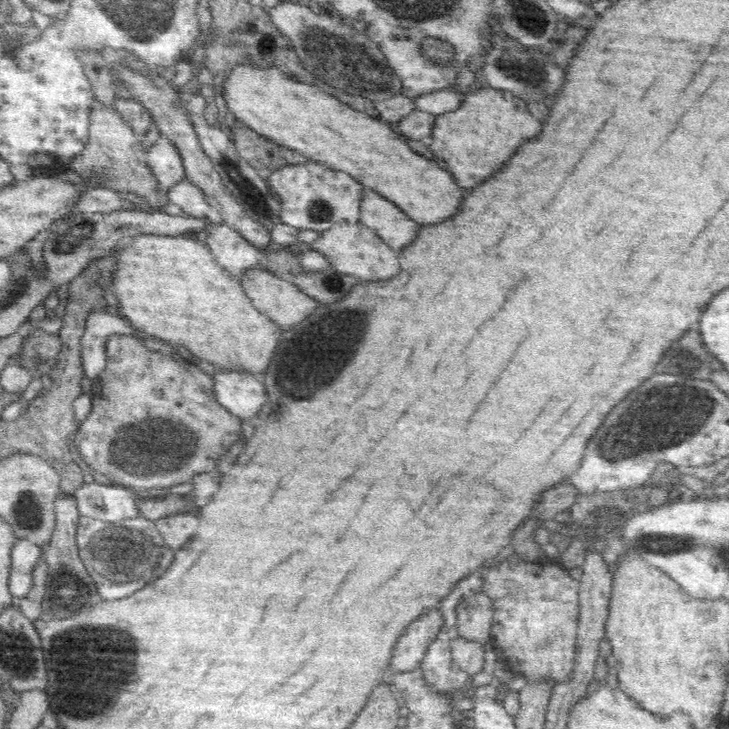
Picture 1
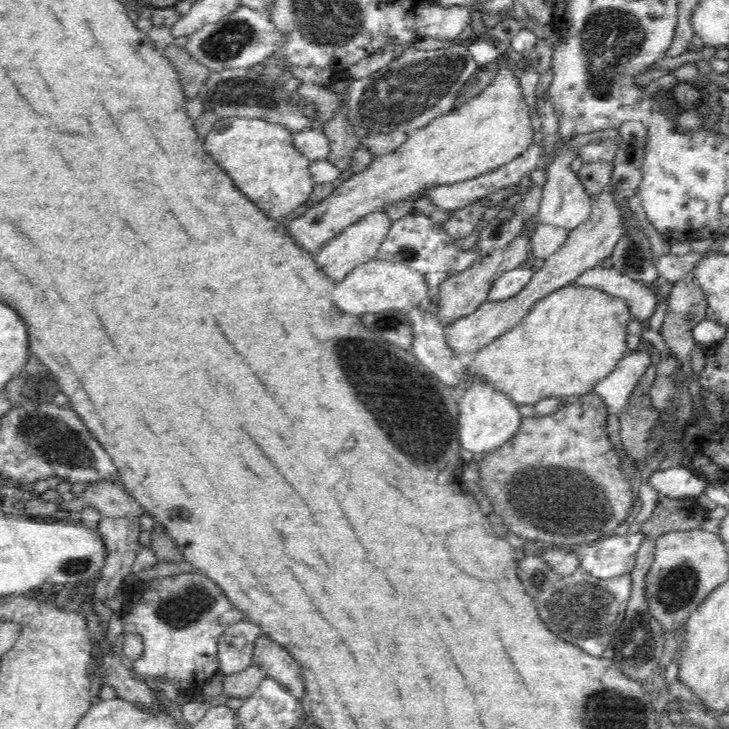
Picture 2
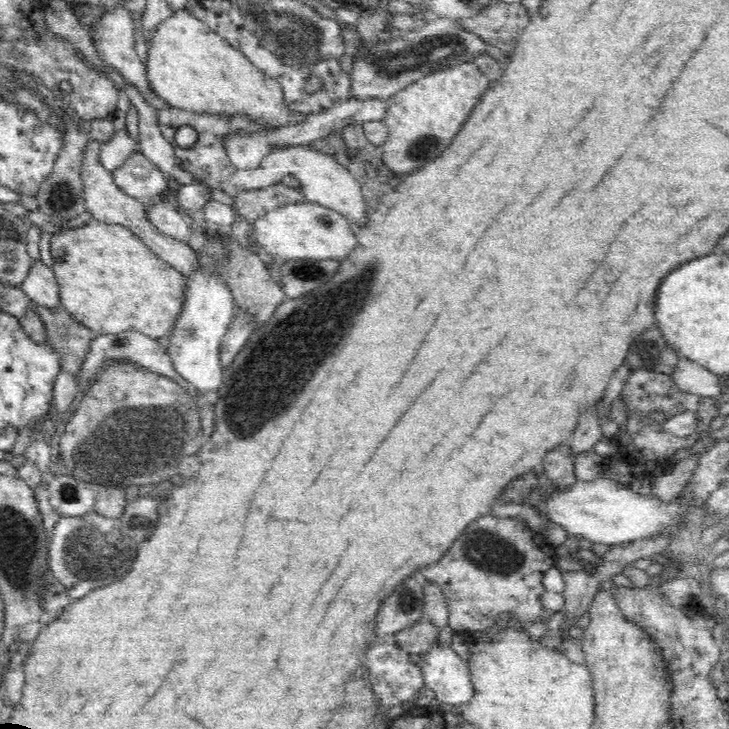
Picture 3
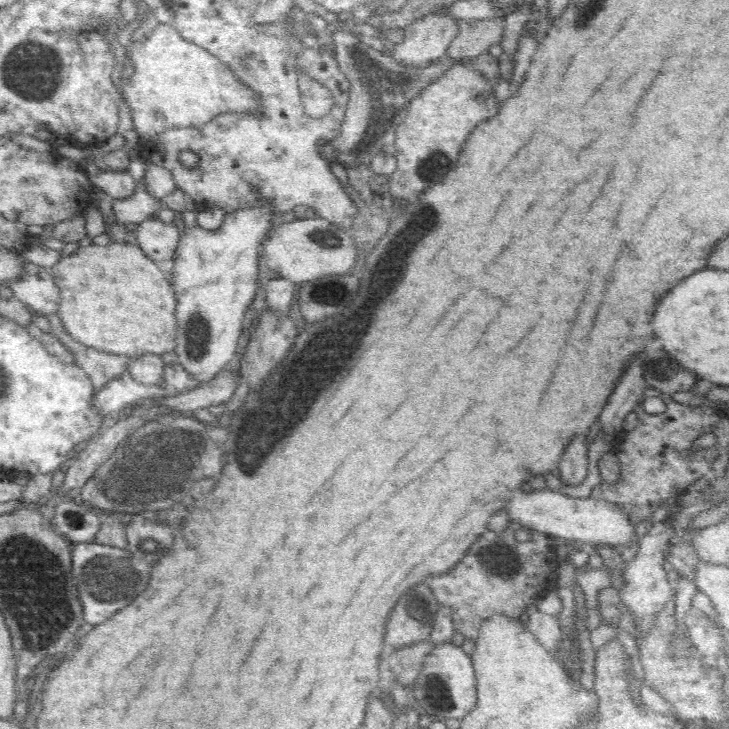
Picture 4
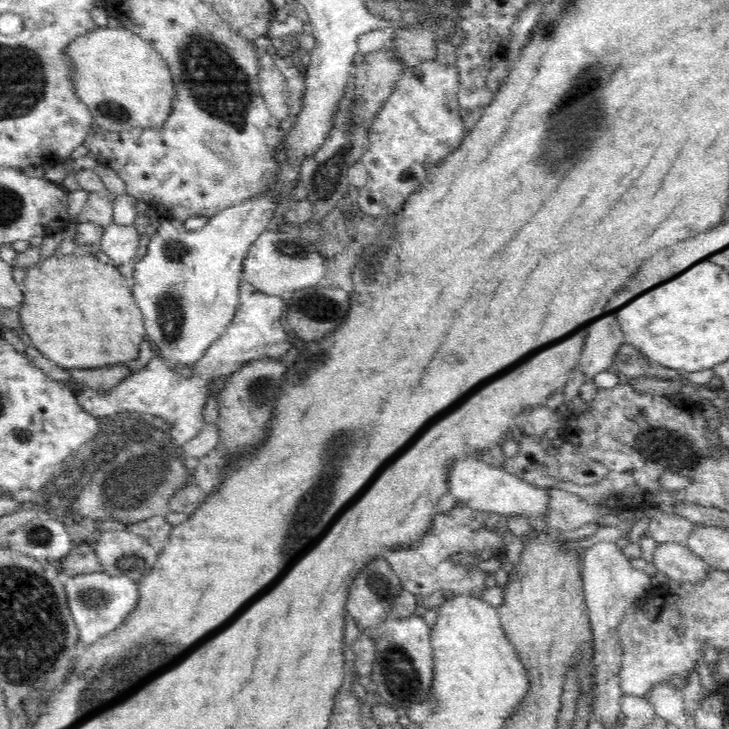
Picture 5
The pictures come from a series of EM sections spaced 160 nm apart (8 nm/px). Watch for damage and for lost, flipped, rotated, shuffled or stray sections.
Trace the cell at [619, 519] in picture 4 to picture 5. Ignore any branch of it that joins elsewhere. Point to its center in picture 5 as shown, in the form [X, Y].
[487, 489]

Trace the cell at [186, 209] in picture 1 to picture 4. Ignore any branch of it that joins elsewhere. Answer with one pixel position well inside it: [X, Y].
[136, 209]

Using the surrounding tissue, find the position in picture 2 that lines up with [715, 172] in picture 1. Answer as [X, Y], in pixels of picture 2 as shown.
[17, 194]

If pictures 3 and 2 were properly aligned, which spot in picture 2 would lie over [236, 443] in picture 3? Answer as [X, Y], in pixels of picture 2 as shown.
[447, 491]

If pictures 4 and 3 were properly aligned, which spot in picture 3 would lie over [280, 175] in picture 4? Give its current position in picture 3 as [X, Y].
[271, 148]

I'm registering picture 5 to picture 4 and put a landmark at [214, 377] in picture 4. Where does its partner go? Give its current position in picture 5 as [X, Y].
[192, 395]

